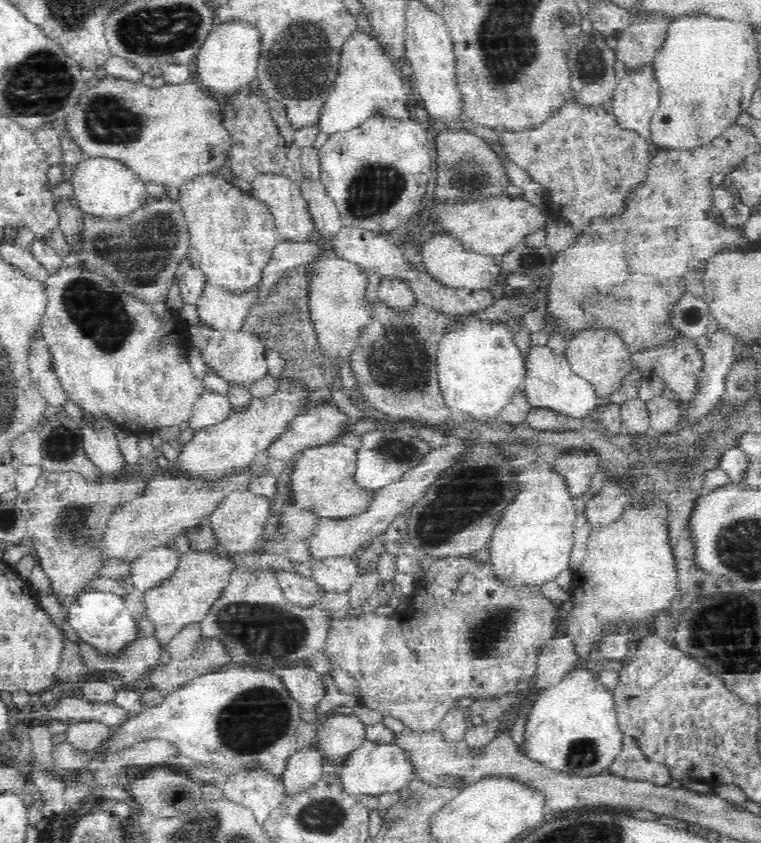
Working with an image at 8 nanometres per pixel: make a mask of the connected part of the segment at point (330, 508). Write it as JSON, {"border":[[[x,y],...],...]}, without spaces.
{"border":[[[327,443],[304,450],[292,472],[295,504],[319,517],[344,519],[364,514],[374,503],[376,491],[356,481],[357,449],[348,444]]]}

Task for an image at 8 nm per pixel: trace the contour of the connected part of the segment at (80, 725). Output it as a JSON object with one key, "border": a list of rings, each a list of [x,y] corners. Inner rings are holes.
{"border":[[[82,720],[68,724],[66,740],[78,749],[95,749],[109,735],[111,726],[98,720]]]}

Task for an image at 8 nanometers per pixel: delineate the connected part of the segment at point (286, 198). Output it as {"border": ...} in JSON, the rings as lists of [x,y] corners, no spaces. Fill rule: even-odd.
{"border":[[[257,174],[248,185],[249,191],[254,197],[258,197],[270,205],[274,215],[275,228],[280,238],[304,242],[310,240],[310,236],[318,231],[314,215],[312,215],[308,201],[301,195],[299,179],[292,179],[278,174]]]}

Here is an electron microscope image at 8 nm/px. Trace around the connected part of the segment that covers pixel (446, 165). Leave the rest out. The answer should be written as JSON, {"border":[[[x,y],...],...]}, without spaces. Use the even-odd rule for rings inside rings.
{"border":[[[460,125],[438,126],[436,136],[432,138],[433,148],[437,150],[437,167],[434,173],[438,180],[436,196],[440,202],[462,204],[505,193],[504,188],[511,182],[498,146]]]}

